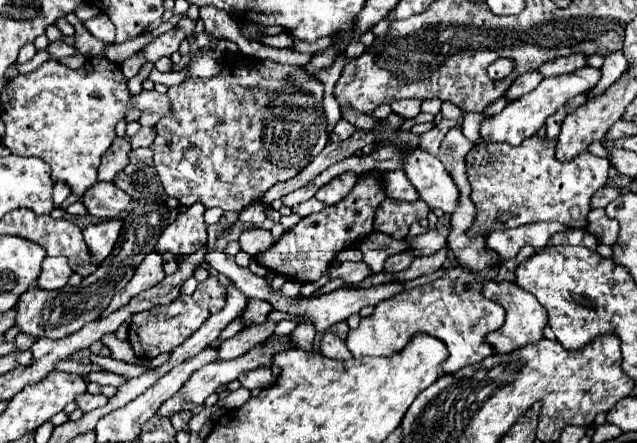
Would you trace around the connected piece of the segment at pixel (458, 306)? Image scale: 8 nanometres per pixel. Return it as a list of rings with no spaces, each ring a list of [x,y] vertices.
[[[451,267],[441,279],[401,291],[399,295],[379,303],[373,315],[361,319],[357,329],[349,329],[345,343],[355,357],[387,357],[403,349],[413,333],[423,331],[439,337],[449,349],[449,357],[441,367],[443,373],[457,371],[463,365],[479,363],[485,357],[493,355],[493,349],[485,343],[485,335],[497,331],[505,321],[503,307],[495,301],[485,299],[481,293],[481,287],[487,279],[491,279],[491,275],[473,275],[463,267]]]

